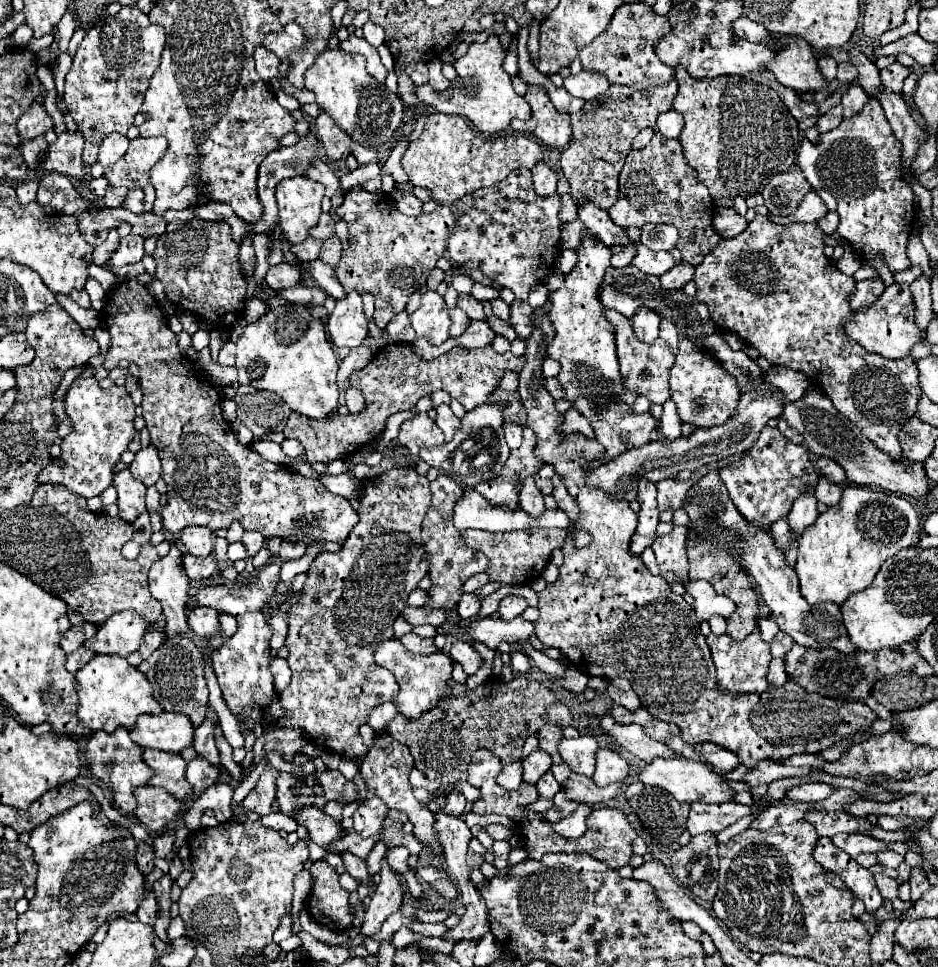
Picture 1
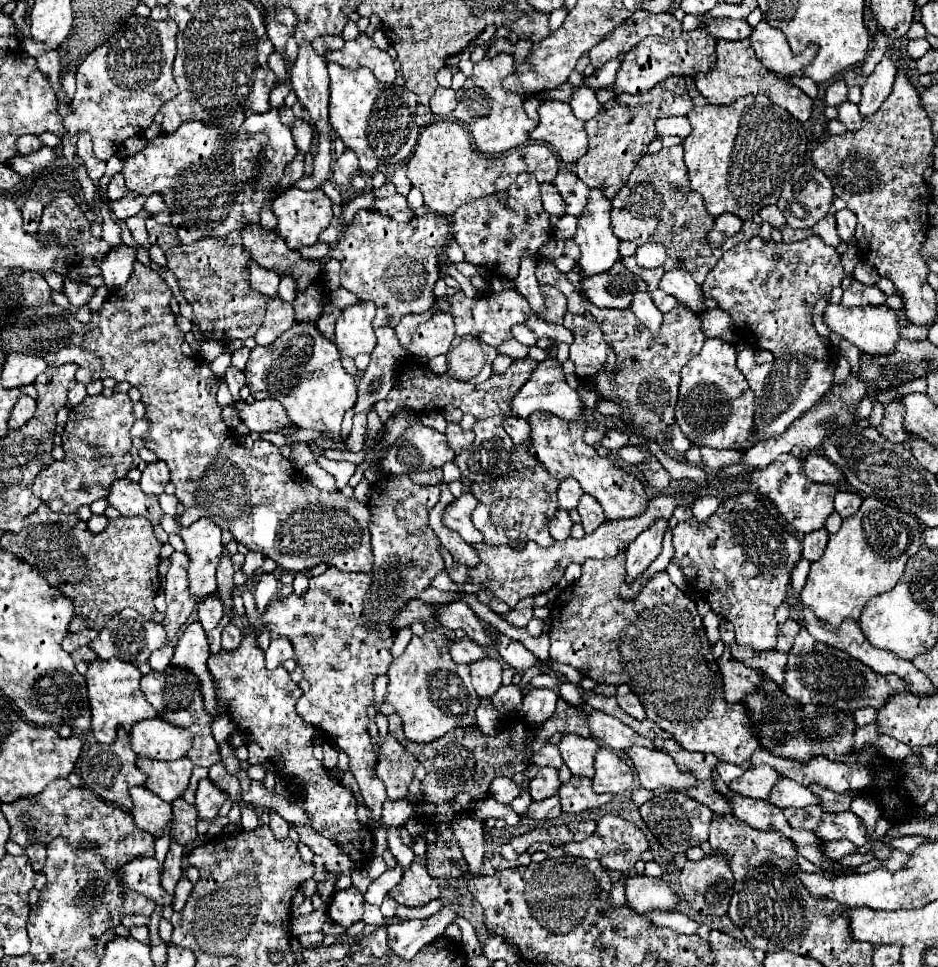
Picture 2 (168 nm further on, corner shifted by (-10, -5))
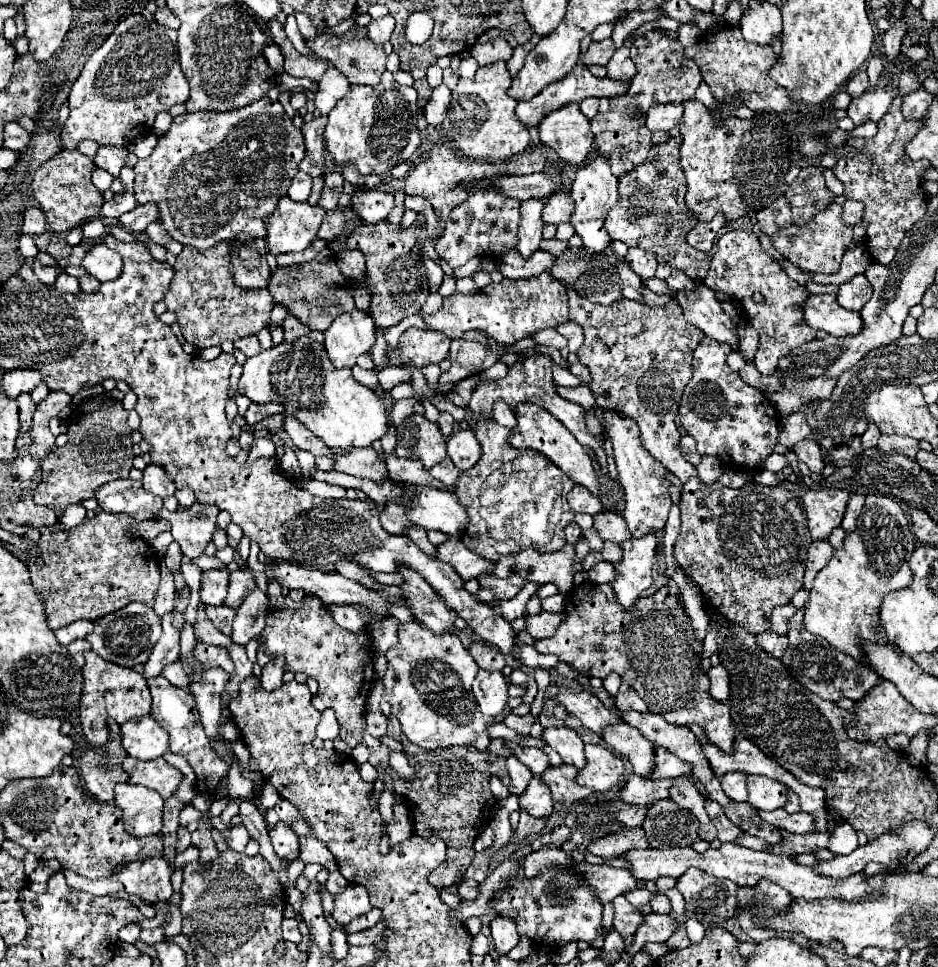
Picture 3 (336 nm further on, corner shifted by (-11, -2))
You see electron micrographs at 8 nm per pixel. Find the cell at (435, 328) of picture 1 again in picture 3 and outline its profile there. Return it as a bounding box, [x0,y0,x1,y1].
[386,328,450,368]

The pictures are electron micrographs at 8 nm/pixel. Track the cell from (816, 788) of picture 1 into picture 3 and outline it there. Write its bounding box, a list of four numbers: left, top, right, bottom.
[748,776,790,810]

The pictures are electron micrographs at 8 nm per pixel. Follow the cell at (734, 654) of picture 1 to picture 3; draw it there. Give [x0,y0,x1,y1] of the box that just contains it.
[710,664,730,702]

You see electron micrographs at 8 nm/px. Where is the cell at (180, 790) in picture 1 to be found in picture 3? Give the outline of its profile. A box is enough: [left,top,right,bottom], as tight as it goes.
[122,756,182,798]

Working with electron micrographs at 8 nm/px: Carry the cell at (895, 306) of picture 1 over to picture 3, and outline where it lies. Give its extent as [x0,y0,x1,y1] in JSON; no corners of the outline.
[804,294,862,336]

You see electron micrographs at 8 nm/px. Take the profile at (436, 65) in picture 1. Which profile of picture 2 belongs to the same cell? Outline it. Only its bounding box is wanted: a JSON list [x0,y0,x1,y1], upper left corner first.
[431,87,457,117]

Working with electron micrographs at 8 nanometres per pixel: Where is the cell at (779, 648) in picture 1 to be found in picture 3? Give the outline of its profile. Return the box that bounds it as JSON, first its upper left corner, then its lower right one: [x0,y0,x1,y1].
[772,604,796,634]

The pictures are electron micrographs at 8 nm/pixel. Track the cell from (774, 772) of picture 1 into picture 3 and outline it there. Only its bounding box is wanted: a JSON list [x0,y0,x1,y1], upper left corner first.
[720,772,748,802]

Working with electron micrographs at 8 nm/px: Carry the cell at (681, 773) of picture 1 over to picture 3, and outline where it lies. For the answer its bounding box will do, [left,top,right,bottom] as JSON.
[602,722,656,778]

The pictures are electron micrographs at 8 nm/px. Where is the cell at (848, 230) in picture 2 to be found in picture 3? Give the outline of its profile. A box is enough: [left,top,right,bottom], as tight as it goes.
[842,200,864,226]

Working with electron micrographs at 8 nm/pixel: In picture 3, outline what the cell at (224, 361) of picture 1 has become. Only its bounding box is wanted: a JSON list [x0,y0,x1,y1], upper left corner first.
[234,336,262,356]

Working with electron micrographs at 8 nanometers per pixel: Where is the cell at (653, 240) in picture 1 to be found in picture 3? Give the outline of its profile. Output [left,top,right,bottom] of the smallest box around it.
[626,246,658,280]

